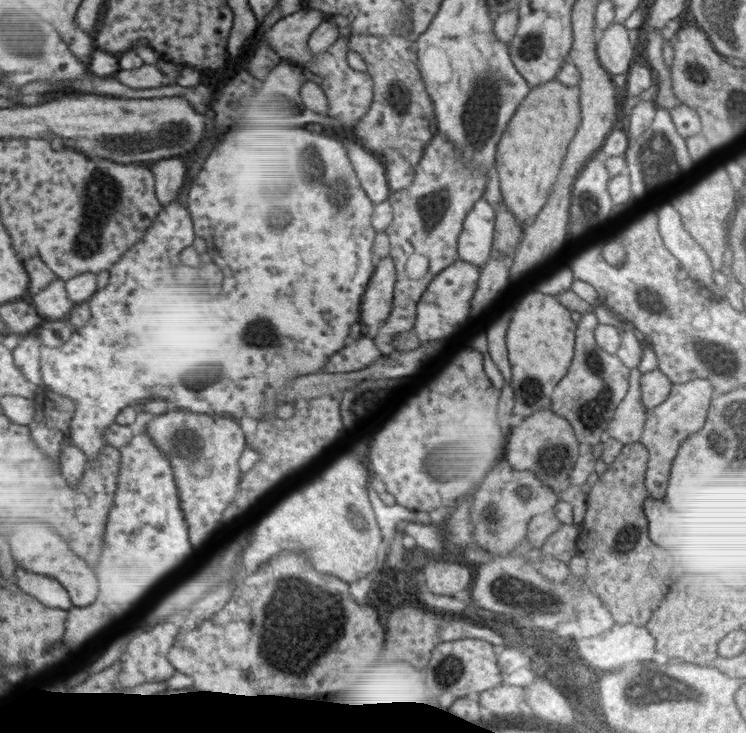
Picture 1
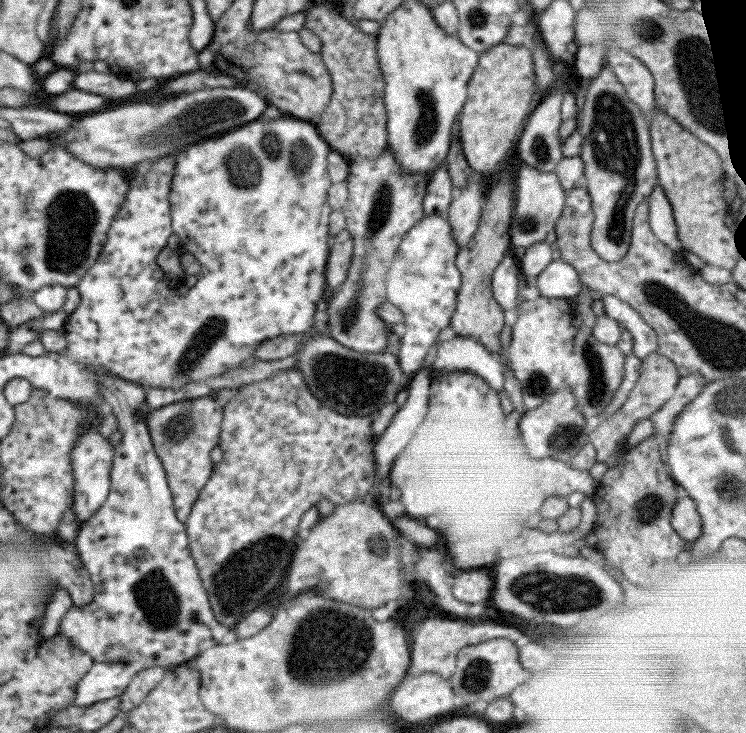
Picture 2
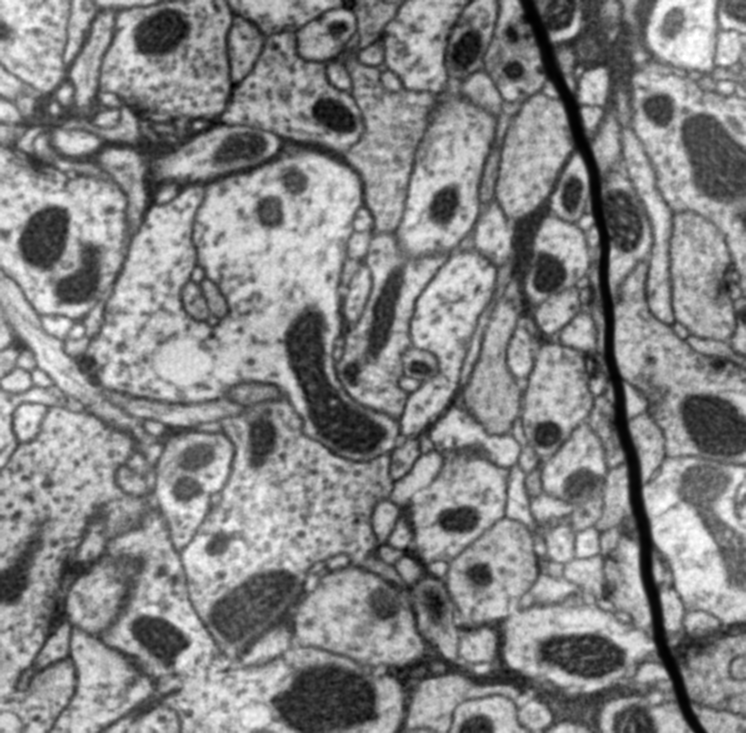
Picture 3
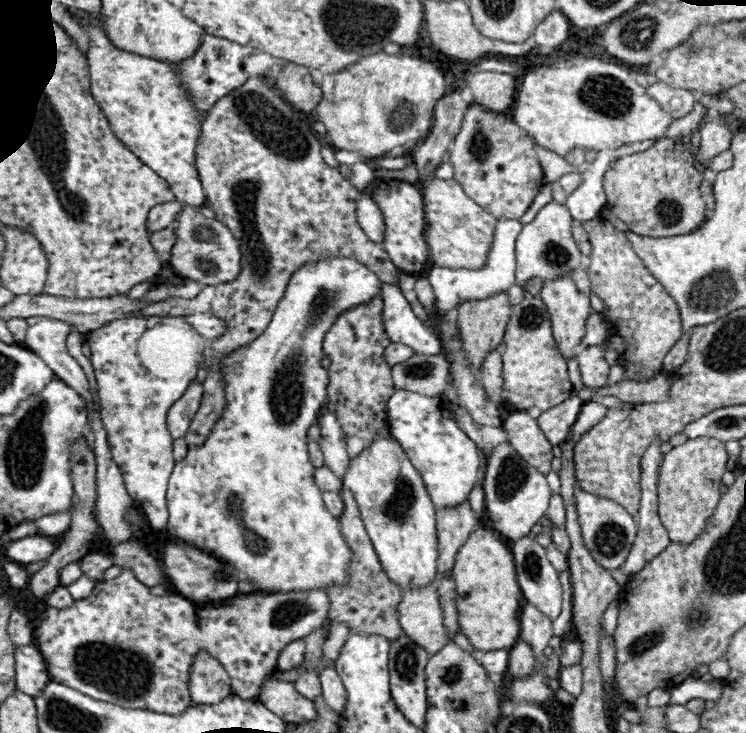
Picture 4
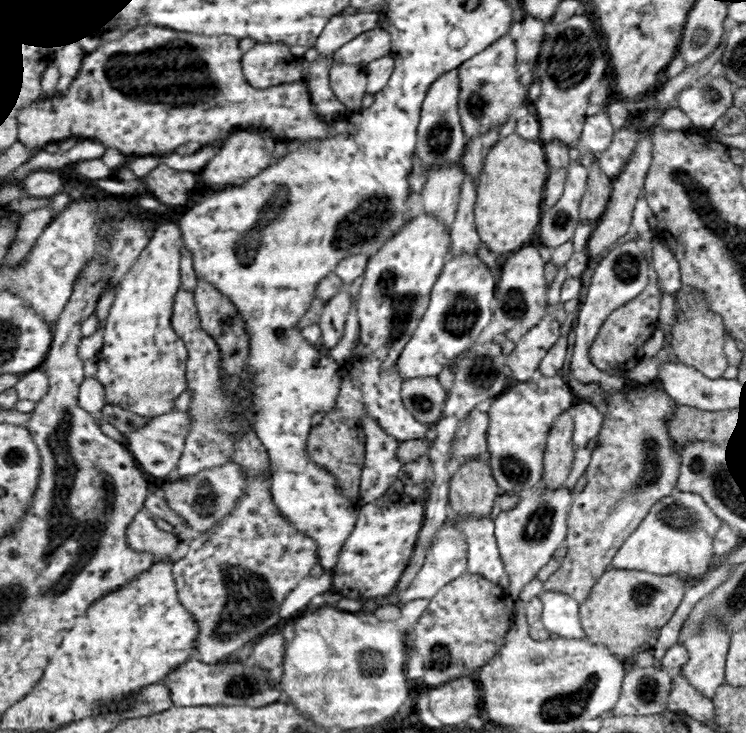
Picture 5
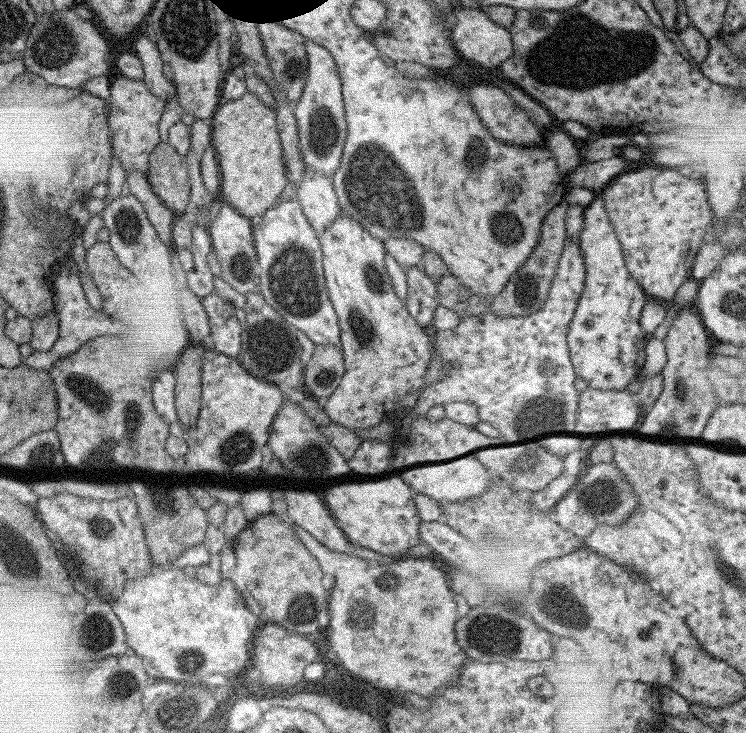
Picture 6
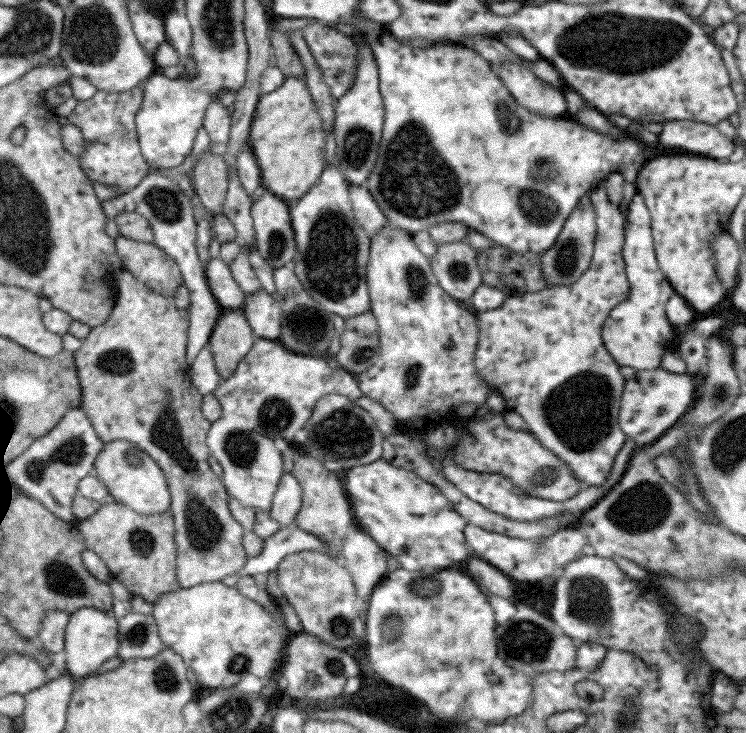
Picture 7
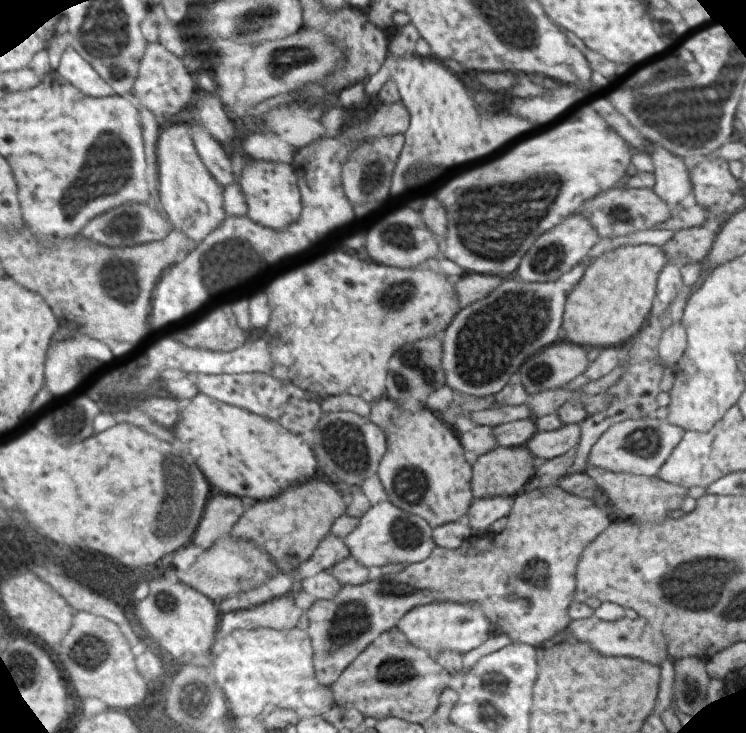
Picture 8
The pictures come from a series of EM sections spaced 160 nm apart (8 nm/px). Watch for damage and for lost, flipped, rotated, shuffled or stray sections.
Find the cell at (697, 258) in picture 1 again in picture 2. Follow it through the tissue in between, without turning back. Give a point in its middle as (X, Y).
(661, 222)

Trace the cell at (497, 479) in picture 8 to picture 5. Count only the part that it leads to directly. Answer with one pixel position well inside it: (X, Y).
(560, 448)

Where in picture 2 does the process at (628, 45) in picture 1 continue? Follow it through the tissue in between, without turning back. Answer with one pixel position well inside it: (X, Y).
(556, 25)

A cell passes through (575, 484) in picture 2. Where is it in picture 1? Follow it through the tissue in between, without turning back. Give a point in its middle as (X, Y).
(505, 503)

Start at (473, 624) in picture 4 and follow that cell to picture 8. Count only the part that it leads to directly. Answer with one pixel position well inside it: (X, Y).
(616, 297)

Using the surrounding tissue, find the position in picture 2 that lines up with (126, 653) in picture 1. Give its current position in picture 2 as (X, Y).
(168, 695)

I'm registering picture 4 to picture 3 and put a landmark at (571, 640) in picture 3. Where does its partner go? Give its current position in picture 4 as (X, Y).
(583, 111)

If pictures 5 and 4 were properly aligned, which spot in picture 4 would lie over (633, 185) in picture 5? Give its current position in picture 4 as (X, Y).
(600, 619)

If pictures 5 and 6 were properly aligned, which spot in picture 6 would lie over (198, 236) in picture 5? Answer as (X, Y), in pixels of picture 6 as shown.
(551, 215)

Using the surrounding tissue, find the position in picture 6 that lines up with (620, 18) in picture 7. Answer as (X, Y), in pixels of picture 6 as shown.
(590, 29)

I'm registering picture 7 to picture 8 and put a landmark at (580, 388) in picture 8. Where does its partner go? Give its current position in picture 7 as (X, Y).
(249, 214)

